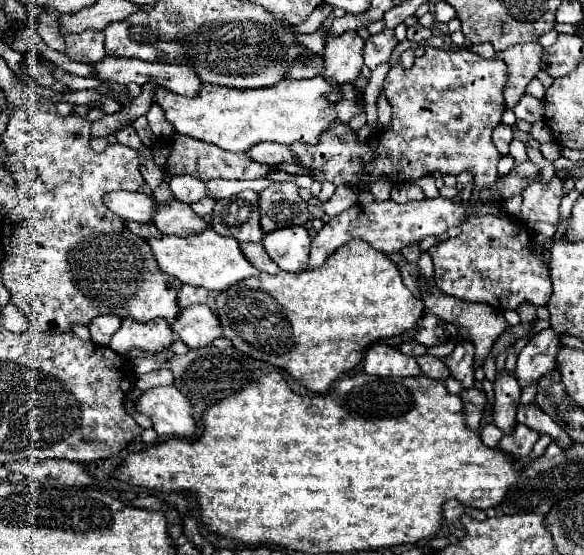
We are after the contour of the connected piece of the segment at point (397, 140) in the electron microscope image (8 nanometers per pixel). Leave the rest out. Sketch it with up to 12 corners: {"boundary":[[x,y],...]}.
{"boundary":[[426,46],[384,80],[392,122],[288,148],[320,184],[496,182],[506,64]]}

